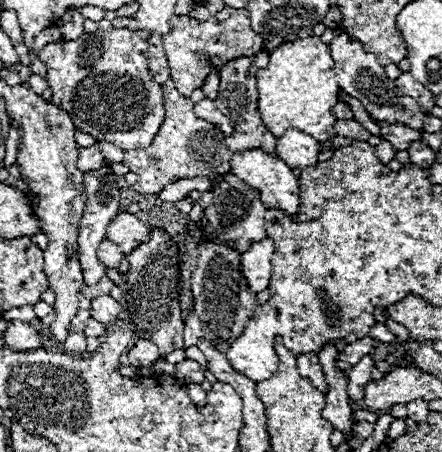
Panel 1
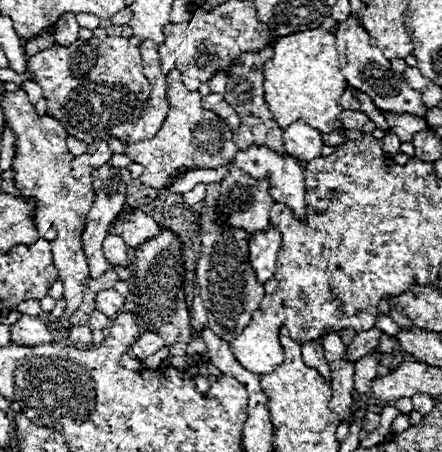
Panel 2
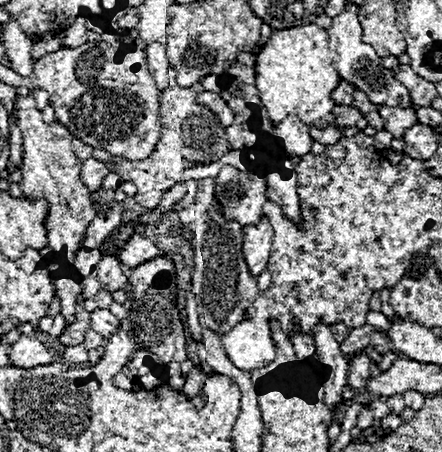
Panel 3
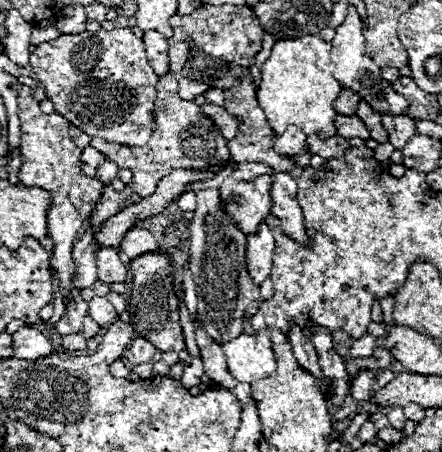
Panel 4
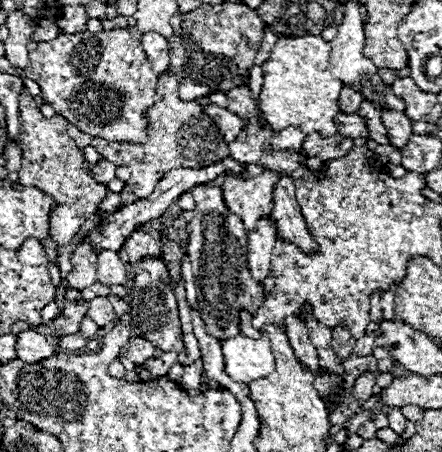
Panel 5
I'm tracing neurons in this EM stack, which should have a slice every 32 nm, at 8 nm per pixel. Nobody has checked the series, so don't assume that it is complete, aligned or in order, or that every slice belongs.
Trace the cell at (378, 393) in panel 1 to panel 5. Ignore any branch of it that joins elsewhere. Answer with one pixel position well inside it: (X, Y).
(430, 393)

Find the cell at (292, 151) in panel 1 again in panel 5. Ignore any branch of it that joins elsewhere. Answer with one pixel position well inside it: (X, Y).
(292, 139)

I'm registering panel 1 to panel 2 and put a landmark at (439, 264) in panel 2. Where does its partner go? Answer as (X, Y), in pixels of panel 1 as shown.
(433, 272)

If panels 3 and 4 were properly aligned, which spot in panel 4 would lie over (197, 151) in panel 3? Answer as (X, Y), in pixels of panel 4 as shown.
(199, 162)

